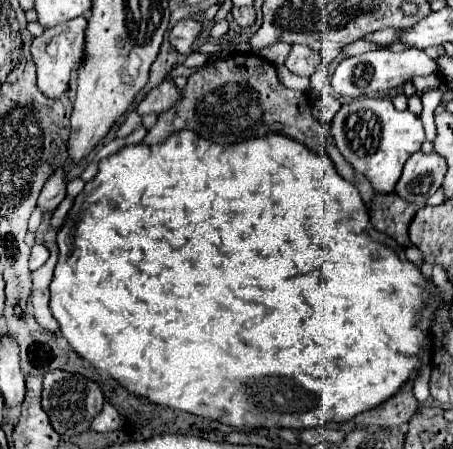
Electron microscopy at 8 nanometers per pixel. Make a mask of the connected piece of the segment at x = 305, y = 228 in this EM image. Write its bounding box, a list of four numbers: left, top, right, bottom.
[51,130,431,428]

